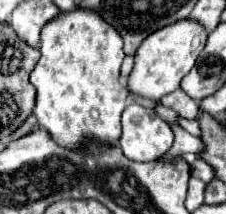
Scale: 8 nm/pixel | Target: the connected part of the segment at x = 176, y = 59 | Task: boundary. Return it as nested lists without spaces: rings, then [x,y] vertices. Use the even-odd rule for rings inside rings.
[[[180,20],[180,22],[174,22],[166,28],[152,32],[140,44],[140,48],[134,56],[134,68],[124,84],[128,94],[150,98],[150,100],[160,100],[162,96],[178,90],[180,80],[196,64],[196,58],[202,52],[206,38],[208,38],[208,32],[204,30],[204,26],[200,26],[198,22],[192,22],[192,20]]]

